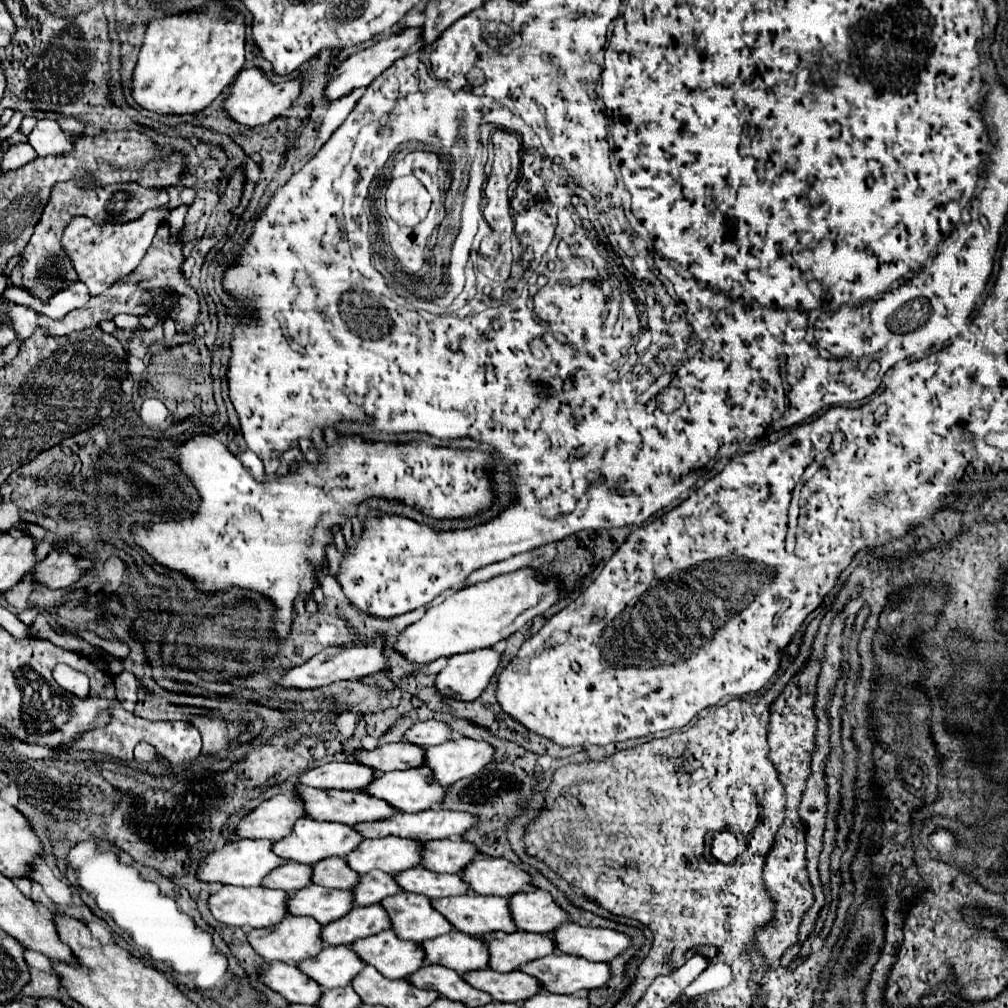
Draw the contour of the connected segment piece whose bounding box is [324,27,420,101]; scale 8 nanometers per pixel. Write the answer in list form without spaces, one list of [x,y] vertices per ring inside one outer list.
[[[416,27],[416,29],[408,29],[408,31],[394,33],[394,35],[386,37],[386,39],[382,39],[382,41],[378,41],[376,45],[372,45],[372,47],[368,47],[368,49],[362,49],[362,51],[358,51],[358,53],[354,53],[354,55],[350,55],[350,57],[332,73],[328,85],[324,87],[324,97],[326,97],[328,101],[334,101],[334,99],[340,99],[340,97],[352,93],[354,89],[368,87],[368,85],[370,85],[380,73],[384,73],[396,59],[404,57],[408,49],[416,47],[418,41],[420,41],[420,29]]]

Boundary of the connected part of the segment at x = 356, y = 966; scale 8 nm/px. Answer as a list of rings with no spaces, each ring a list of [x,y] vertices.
[[[324,945],[324,949],[312,957],[312,961],[300,961],[296,967],[312,977],[312,981],[316,981],[320,987],[334,989],[350,985],[350,981],[362,971],[364,961],[344,945]]]

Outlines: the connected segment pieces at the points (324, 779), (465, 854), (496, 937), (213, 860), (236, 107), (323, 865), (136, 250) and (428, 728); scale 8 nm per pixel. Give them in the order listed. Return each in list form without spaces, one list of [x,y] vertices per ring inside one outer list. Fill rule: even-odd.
[[[328,763],[304,771],[298,781],[318,789],[360,789],[374,779],[374,771],[360,763]]]
[[[462,839],[424,841],[422,847],[424,847],[424,851],[422,851],[420,867],[428,869],[428,871],[434,871],[434,873],[460,873],[476,855],[480,855],[472,843],[466,843],[466,841],[462,841]]]
[[[492,933],[492,935],[480,935],[480,941],[484,941],[488,949],[488,965],[494,971],[512,971],[520,963],[528,963],[538,957],[552,955],[554,943],[548,935],[540,933]]]
[[[268,839],[226,841],[222,847],[216,847],[204,861],[200,861],[196,877],[200,877],[200,881],[204,881],[204,883],[216,881],[216,883],[222,883],[222,885],[236,885],[236,887],[260,885],[260,881],[266,873],[270,873],[278,865],[288,863],[282,857],[276,857],[270,847],[272,847],[272,841],[268,841]]]
[[[246,67],[246,69],[242,69],[242,71],[238,73],[236,81],[232,83],[228,95],[226,95],[224,101],[222,101],[222,109],[226,111],[226,115],[228,115],[232,121],[236,121],[236,123],[240,123],[240,125],[244,125],[244,127],[256,127],[256,125],[264,125],[264,123],[268,123],[270,119],[274,119],[274,117],[278,117],[280,113],[284,113],[298,95],[300,95],[300,81],[298,81],[298,79],[296,79],[296,81],[288,81],[288,83],[278,83],[278,85],[274,85],[274,83],[270,83],[270,81],[262,75],[260,69],[256,69],[256,67]]]
[[[330,857],[324,861],[318,861],[312,867],[312,883],[330,887],[330,889],[352,889],[358,883],[360,875],[354,873],[344,859]]]
[[[150,209],[136,221],[124,225],[102,225],[102,227],[96,227],[88,217],[74,217],[70,221],[62,237],[62,247],[72,259],[80,281],[86,283],[92,297],[100,295],[110,285],[114,285],[116,281],[120,281],[138,267],[138,263],[146,255],[146,249],[152,243],[152,237],[156,235],[158,223],[166,215],[168,211],[164,209]]]
[[[424,721],[424,723],[414,723],[406,733],[406,741],[414,743],[414,745],[422,745],[422,747],[430,747],[430,745],[440,745],[446,739],[450,739],[452,731],[450,727],[446,727],[440,721]]]

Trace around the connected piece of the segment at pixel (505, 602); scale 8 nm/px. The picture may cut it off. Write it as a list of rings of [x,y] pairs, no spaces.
[[[518,569],[452,593],[444,603],[430,607],[422,619],[408,625],[398,635],[392,649],[416,665],[432,663],[440,657],[486,649],[510,637],[534,617],[542,615],[558,601],[558,595],[560,585],[556,581],[542,581],[532,569]]]

